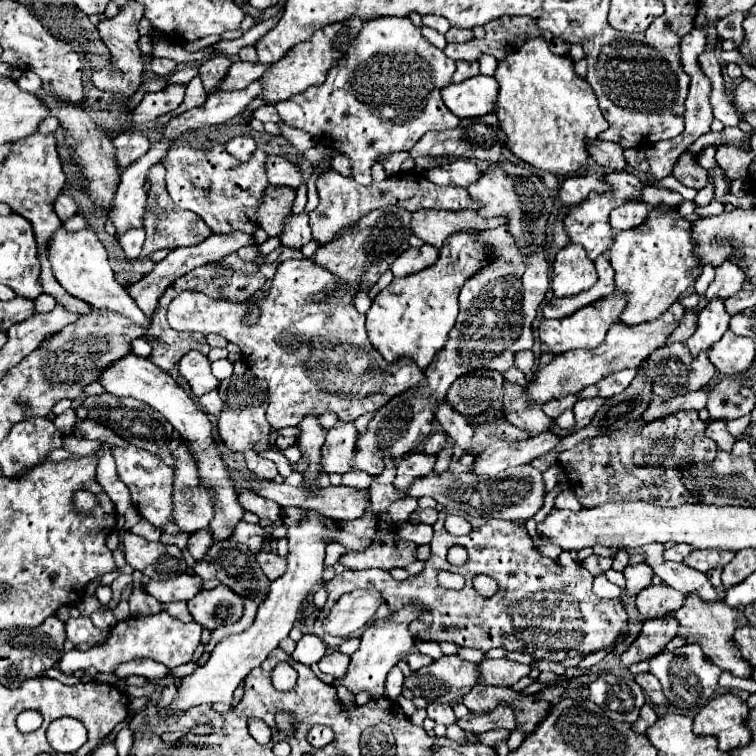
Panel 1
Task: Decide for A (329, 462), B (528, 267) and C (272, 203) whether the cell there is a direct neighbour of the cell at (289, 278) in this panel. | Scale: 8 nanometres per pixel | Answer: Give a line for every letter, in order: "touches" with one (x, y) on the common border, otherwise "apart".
A: touches (346, 421)
B: touches (403, 392)
C: apart

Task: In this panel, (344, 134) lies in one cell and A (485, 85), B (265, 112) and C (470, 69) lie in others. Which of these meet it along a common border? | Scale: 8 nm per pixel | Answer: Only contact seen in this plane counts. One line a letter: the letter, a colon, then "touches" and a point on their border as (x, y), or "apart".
A: touches (445, 102)
B: touches (278, 113)
C: touches (453, 72)

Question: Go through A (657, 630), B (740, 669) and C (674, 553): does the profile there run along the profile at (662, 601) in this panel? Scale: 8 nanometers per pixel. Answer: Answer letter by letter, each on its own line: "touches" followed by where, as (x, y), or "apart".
A: touches (659, 617)
B: touches (681, 606)
C: apart

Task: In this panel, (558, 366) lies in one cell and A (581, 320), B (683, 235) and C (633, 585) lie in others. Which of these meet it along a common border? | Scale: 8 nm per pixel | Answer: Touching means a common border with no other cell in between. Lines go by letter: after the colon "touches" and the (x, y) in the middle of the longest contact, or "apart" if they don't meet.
A: touches (589, 348)
B: touches (647, 321)
C: apart

